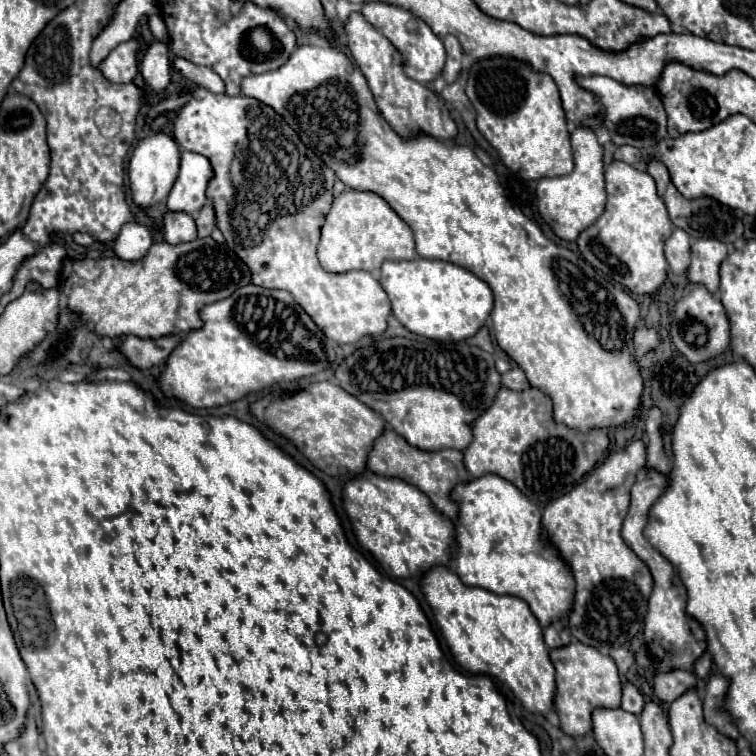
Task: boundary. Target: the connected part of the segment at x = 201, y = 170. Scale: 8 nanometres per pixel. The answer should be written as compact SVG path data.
M184 151L182 161L180 161L178 179L166 201L168 209L196 215L208 201L206 187L212 177L214 177L212 165L204 155Z

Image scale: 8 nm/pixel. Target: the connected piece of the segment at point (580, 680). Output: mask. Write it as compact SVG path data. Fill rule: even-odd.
M570 643L562 649L550 651L552 663L556 667L556 699L554 707L560 717L562 731L570 737L580 737L592 731L592 711L594 709L618 709L622 699L622 683L618 677L616 663L612 657L602 655L598 649L584 643Z

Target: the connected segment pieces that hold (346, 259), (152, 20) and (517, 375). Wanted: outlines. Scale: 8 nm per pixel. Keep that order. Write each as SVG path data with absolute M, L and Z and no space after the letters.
M346 189L334 199L318 245L318 261L330 273L348 273L354 269L376 271L384 261L410 261L416 257L412 229L374 193Z
M148 15L148 27L150 27L150 31L152 31L152 35L154 35L156 39L166 39L166 41L170 41L168 31L166 31L166 25L164 25L164 21L162 21L160 15Z
M514 367L508 373L504 373L502 375L502 385L508 387L508 389L512 389L512 391L530 389L530 383L528 383L528 379L526 379L526 375L524 375L524 371L520 367Z

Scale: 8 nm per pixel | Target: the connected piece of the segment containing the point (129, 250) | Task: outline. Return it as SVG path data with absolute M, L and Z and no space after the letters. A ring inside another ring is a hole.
M126 223L126 227L122 227L114 243L114 253L124 261L136 261L142 259L150 247L152 247L150 229L140 223Z

